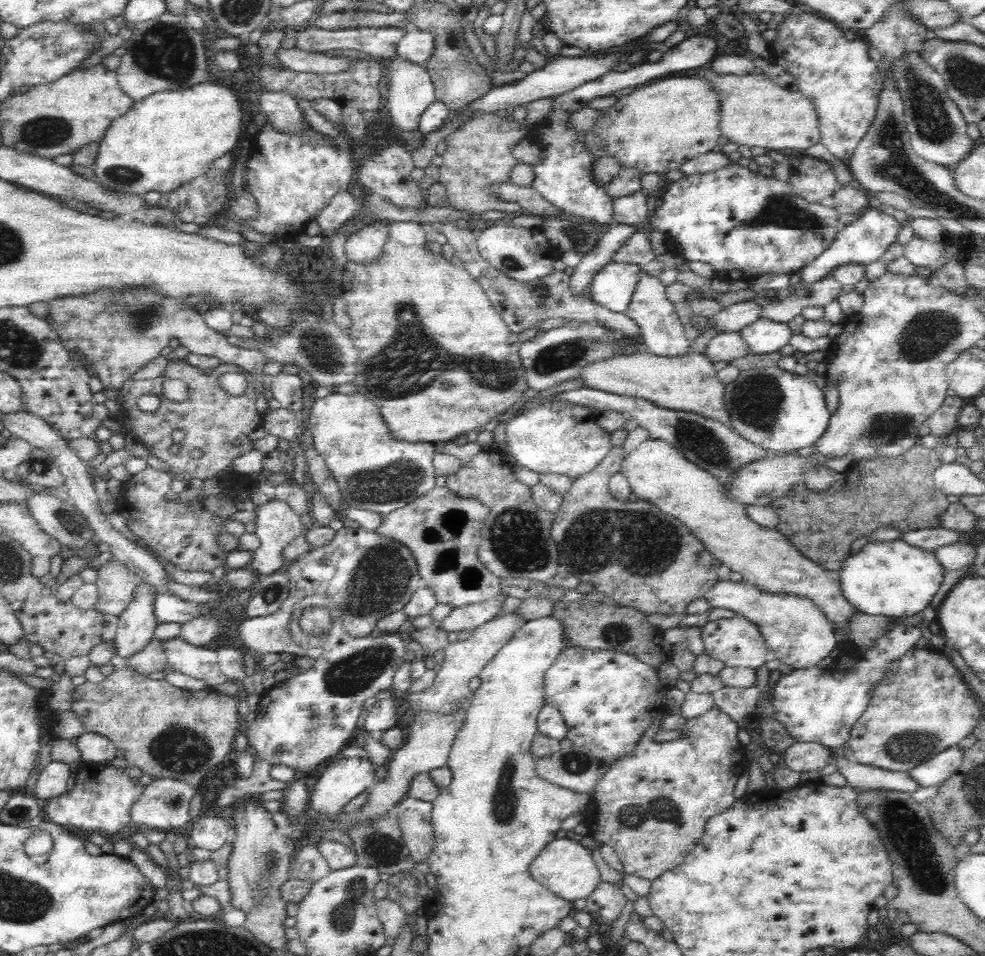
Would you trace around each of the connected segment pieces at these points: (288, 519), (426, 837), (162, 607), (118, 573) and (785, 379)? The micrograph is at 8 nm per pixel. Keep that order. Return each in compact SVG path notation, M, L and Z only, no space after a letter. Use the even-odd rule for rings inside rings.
M274 499L266 504L260 505L257 509L256 531L260 539L261 546L254 551L254 558L250 569L257 573L258 577L274 574L282 571L288 565L283 554L288 546L302 532L302 521L300 515L285 502Z
M410 796L396 810L402 839L415 863L425 862L436 844L432 810L432 803Z
M162 593L155 600L155 615L159 623L178 622L184 624L207 612L206 607L198 603L180 600L170 593Z
M106 558L103 563L99 563L95 584L98 591L98 600L94 604L96 611L118 616L128 608L138 578L126 568L124 564L114 563Z
M779 367L750 369L740 371L739 377L724 389L729 427L767 454L797 453L812 446L830 426L831 414L826 408L824 392L804 375Z

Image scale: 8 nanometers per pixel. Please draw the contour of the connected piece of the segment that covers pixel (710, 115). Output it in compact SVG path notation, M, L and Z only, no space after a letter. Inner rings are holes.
M698 76L690 78L666 78L660 82L643 85L634 92L616 100L610 107L597 110L590 132L597 134L602 143L602 150L607 156L615 158L620 168L638 169L642 174L653 172L664 174L678 170L680 166L701 154L710 152L718 145L720 138L718 95L708 86L708 82Z

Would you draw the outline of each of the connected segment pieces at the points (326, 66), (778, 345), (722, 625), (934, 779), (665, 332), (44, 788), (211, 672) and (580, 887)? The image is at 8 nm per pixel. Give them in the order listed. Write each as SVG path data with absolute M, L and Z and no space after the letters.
M278 48L276 52L278 62L290 70L304 72L340 72L348 68L348 58L343 56L328 57L323 53L310 52L299 48Z
M762 317L741 331L750 353L764 355L777 352L790 343L794 332L788 323Z
M734 615L733 617L724 616L701 627L702 640L704 641L705 653L720 662L723 662L726 667L732 668L756 668L759 669L766 663L767 646L765 638L760 632L760 629L751 620L744 618L742 615Z
M958 745L951 746L927 762L922 762L919 766L912 768L909 771L910 777L915 780L919 788L938 787L960 769L962 754L963 751L960 751Z
M642 270L640 280L634 290L625 314L642 329L643 349L665 358L684 358L691 351L691 342L685 335L684 326L676 315L673 302L666 298L665 286Z
M51 762L38 776L35 798L43 802L46 799L60 797L66 792L71 778L70 766L64 762Z
M153 635L152 640L158 641L162 645L170 671L205 680L212 687L226 682L227 677L222 674L214 647L192 646L180 636L161 640Z
M567 837L554 840L552 844L548 844L546 849L542 850L535 858L530 874L536 882L556 894L556 897L570 903L579 899L588 899L588 896L602 882L596 862L592 859L592 851Z

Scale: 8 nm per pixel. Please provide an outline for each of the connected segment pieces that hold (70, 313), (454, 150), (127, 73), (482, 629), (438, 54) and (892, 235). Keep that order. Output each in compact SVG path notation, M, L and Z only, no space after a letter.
M124 290L124 292L98 292L80 298L60 298L50 301L50 316L47 321L52 329L64 341L64 347L69 352L76 351L86 364L83 367L89 374L95 374L103 382L104 388L120 391L130 376L148 362L161 356L164 347L169 346L172 338L177 338L180 345L188 348L189 353L199 356L218 358L225 364L239 366L242 370L253 375L263 374L269 362L262 351L232 346L227 342L226 334L211 330L206 326L202 315L194 309L183 306L184 299L162 298L153 294L152 290Z
M486 113L462 124L441 143L443 163L439 167L438 182L445 188L446 207L467 210L479 214L488 210L498 212L518 212L517 202L508 202L497 196L493 190L498 185L510 183L510 174L520 163L512 150L524 139L527 127L522 127L512 118L500 117L496 113Z
M166 12L129 27L132 35L123 44L126 52L120 56L120 64L114 71L121 89L132 100L142 100L160 90L188 88L212 76L207 66L206 33L190 27L183 15Z
M516 609L513 612L498 615L490 620L490 622L486 622L486 624L471 630L468 639L462 642L458 640L450 642L445 650L443 664L441 664L441 668L437 672L432 685L419 693L406 695L412 712L415 715L420 710L431 710L440 714L452 712L458 698L471 694L470 689L468 689L468 683L472 680L472 677L479 676L484 668L492 662L496 653L501 648L504 648L511 641L511 638L515 636L517 630L520 630L520 627L524 626L527 622L527 618L520 616Z
M427 1L412 14L412 28L427 30L435 36L435 51L424 65L435 89L435 100L444 103L448 110L462 108L492 89L490 73L478 63L470 50L464 32L460 27L460 18L452 13L444 2Z
M869 206L856 220L852 221L842 231L837 232L832 244L826 250L823 250L820 256L817 256L810 264L800 270L801 284L797 285L796 288L808 287L814 282L826 278L840 264L859 262L866 265L878 260L886 252L890 243L896 241L900 228L900 223L896 217L882 211L880 208Z

